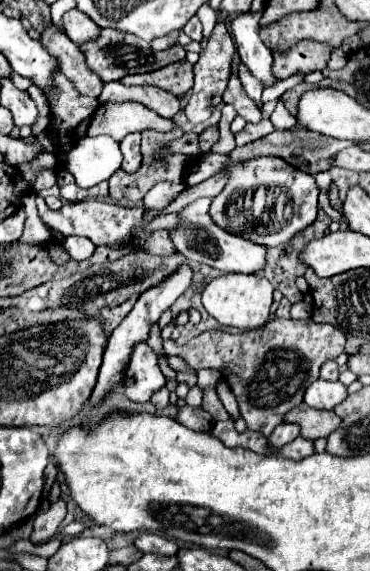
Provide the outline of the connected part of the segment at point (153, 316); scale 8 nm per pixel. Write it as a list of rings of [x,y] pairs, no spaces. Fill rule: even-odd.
[[[180,264],[176,268],[176,272],[172,272],[170,276],[166,276],[160,284],[148,288],[146,292],[140,294],[136,306],[132,308],[132,312],[118,324],[118,328],[110,334],[108,338],[108,344],[106,344],[106,350],[104,350],[104,360],[102,360],[102,366],[100,366],[100,372],[98,372],[98,382],[96,382],[96,388],[92,392],[92,404],[98,404],[104,394],[114,386],[118,384],[122,378],[124,378],[124,370],[126,370],[126,360],[130,358],[130,348],[138,342],[138,340],[146,340],[148,338],[148,328],[150,324],[158,322],[160,314],[172,306],[172,302],[190,286],[192,282],[192,268],[188,264]]]

